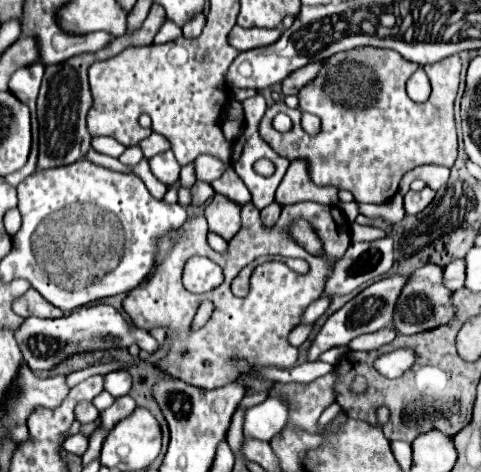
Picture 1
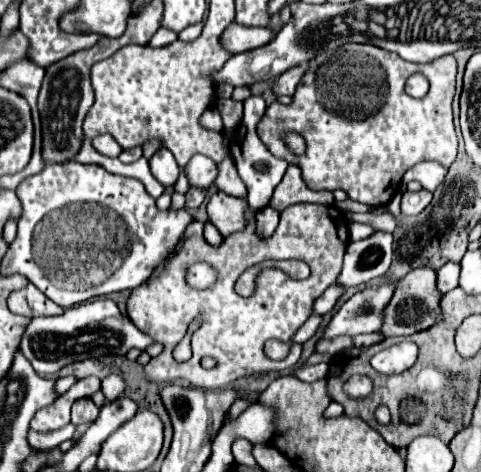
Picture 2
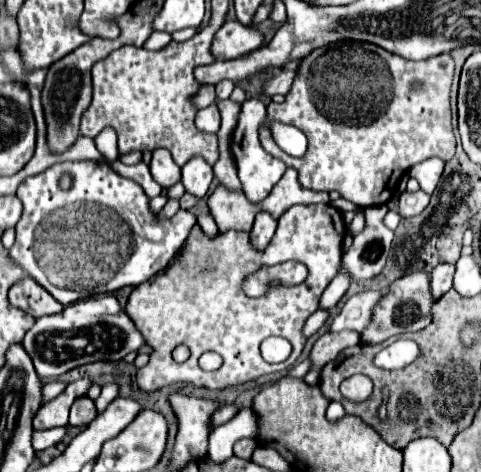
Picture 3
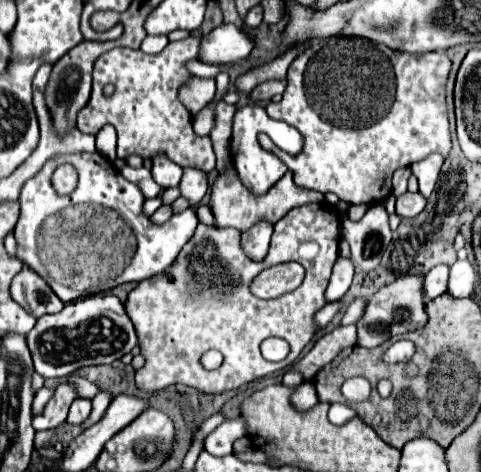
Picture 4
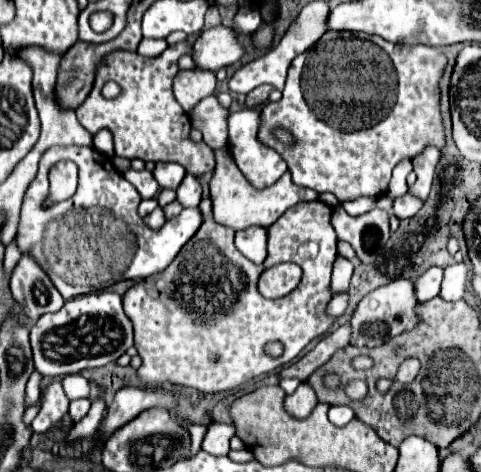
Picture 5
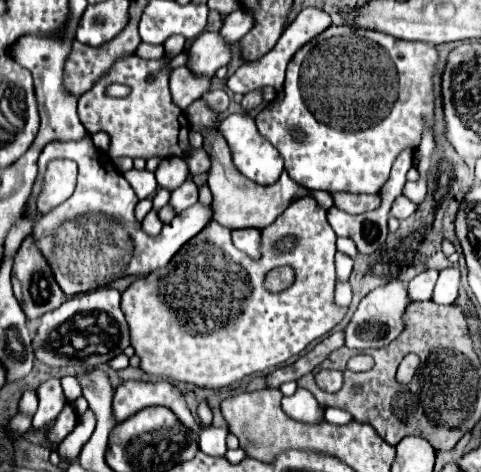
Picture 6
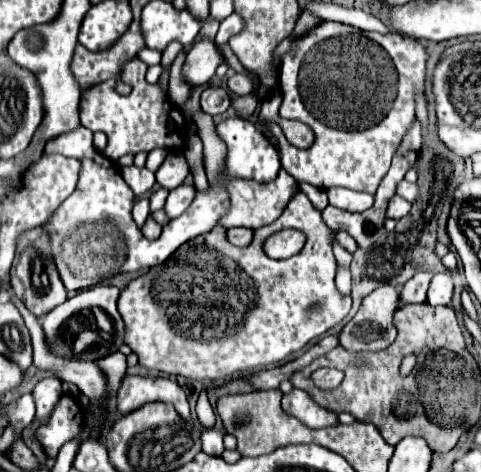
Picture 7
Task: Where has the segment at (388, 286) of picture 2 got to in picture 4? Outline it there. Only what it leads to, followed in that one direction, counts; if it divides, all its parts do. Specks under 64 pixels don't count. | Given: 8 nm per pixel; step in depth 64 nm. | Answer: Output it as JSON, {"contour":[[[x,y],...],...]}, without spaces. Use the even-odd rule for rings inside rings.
{"contour":[[[368,296],[354,298],[354,300],[348,304],[348,308],[346,308],[346,312],[344,312],[342,320],[340,320],[340,326],[348,326],[348,324],[356,326],[358,320],[360,320],[360,316],[364,316],[364,308],[368,306],[368,300],[370,300]]]}

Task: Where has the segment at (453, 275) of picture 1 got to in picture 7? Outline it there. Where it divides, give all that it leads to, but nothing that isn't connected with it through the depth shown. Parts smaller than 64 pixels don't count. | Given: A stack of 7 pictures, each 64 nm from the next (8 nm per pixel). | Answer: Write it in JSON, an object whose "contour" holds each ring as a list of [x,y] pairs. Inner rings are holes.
{"contour":[[[418,272],[408,280],[402,288],[402,304],[412,304],[412,302],[426,302],[428,296],[428,284],[432,280],[432,272]]]}

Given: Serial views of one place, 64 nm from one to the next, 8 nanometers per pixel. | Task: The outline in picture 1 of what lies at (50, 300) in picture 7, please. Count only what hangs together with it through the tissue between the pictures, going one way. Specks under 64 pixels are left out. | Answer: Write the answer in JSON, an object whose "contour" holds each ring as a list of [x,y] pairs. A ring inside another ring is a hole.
{"contour":[[[30,288],[24,296],[20,296],[14,302],[12,308],[22,318],[30,318],[30,316],[38,316],[38,318],[62,318],[64,316],[64,312],[60,308],[48,304],[34,288]]]}

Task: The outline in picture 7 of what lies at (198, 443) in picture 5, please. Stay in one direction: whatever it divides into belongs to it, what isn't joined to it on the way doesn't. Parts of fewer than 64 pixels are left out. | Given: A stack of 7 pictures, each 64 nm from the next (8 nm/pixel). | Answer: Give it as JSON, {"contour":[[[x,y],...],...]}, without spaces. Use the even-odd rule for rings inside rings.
{"contour":[[[126,376],[122,380],[120,390],[116,392],[116,408],[118,414],[130,414],[136,408],[150,404],[150,402],[164,402],[172,404],[176,412],[184,418],[190,420],[190,410],[188,410],[188,400],[184,390],[178,386],[176,380],[170,378],[142,378],[142,376]]]}

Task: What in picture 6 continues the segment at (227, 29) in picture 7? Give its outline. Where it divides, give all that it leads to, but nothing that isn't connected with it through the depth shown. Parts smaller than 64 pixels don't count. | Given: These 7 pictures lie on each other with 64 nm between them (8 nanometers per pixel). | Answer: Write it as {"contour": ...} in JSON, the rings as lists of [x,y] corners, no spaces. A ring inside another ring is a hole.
{"contour":[[[238,8],[236,12],[232,12],[226,20],[224,26],[220,28],[220,34],[228,40],[228,42],[238,42],[242,36],[246,36],[254,26],[254,16],[250,10],[246,8]]]}

